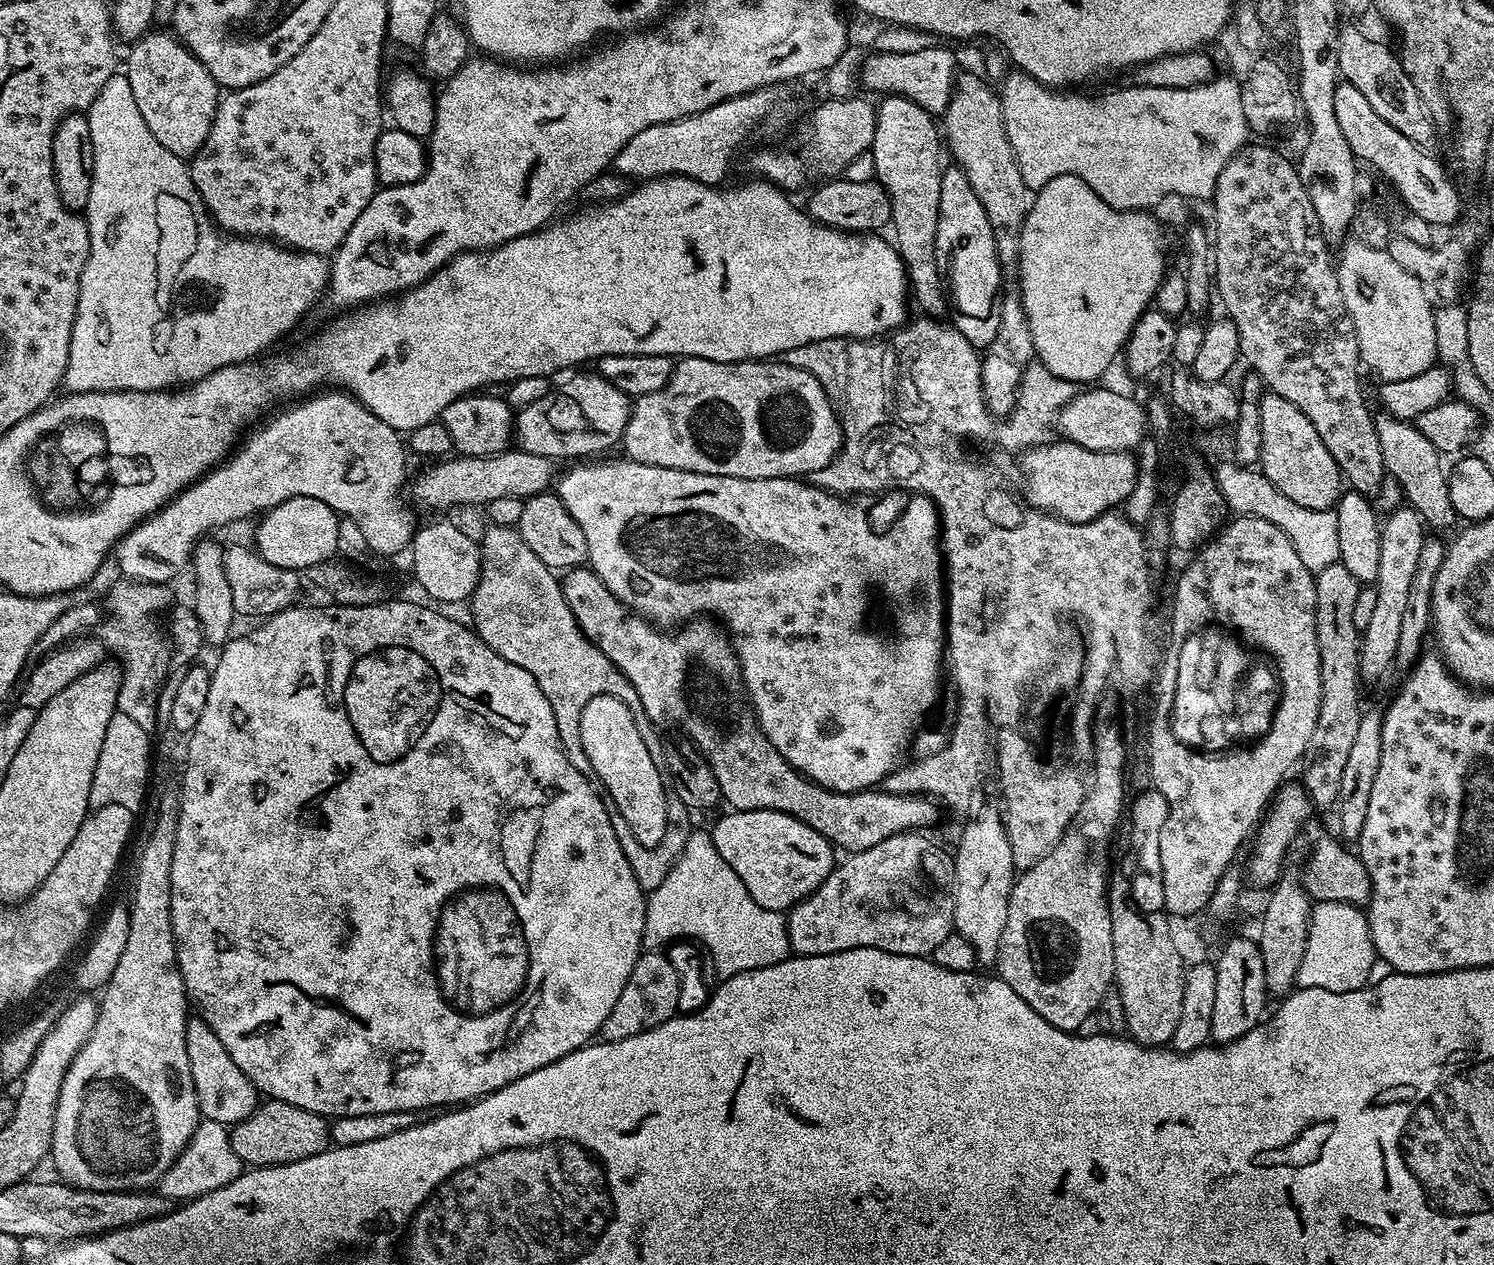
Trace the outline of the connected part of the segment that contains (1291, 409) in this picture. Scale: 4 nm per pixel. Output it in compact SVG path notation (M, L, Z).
M1265 391L1260 398L1260 421L1262 422L1262 446L1258 464L1267 480L1274 482L1274 486L1282 490L1282 494L1286 494L1290 502L1298 502L1298 506L1306 506L1310 510L1331 509L1342 495L1342 487L1340 488L1342 475L1338 462L1334 460L1329 450L1326 450L1326 445L1318 436L1318 431L1315 430L1310 418L1302 410L1298 410L1294 402L1286 402L1286 398Z

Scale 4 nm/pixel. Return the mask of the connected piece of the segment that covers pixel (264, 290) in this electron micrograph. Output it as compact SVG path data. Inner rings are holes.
M117 74L112 76L110 82L106 82L106 86L102 86L102 90L91 97L90 103L86 108L86 115L88 118L88 125L90 126L90 142L94 150L90 198L88 199L88 206L86 209L88 233L90 234L90 254L88 255L88 261L82 270L82 278L80 279L78 310L76 311L74 330L70 334L70 358L66 362L66 370L64 371L64 378L62 381L63 387L67 389L68 392L162 392L165 390L176 390L181 386L195 384L196 381L206 378L210 374L214 374L214 370L225 368L231 364L243 364L245 360L250 360L259 357L261 354L267 353L269 351L267 348L270 347L279 336L290 331L291 328L319 302L319 300L322 300L322 297L328 291L328 278L330 275L329 257L319 252L293 250L287 246L281 246L271 240L265 240L263 238L245 238L242 236L225 234L221 229L217 228L212 217L208 214L208 207L205 206L204 199L200 197L198 190L194 186L189 165L185 163L181 157L170 154L170 150L166 150L166 146L162 146L162 142L158 142L158 138L154 138L154 134L150 134L150 130L142 118L142 110L138 110L138 102L134 102L134 90L130 90L130 82L128 81L127 75Z

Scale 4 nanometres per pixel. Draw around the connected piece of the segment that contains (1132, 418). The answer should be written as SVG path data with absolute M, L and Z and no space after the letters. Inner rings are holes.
M1092 386L1089 392L1084 392L1084 390L1077 391L1076 395L1070 398L1070 402L1066 402L1066 406L1062 406L1062 410L1056 415L1056 428L1058 429L1059 435L1063 439L1068 440L1071 444L1077 444L1082 446L1086 450L1094 450L1095 452L1132 452L1136 450L1136 447L1140 444L1140 439L1145 439L1146 436L1146 425L1145 425L1145 405L1139 400L1131 400L1128 396L1123 396L1120 392L1115 392L1112 388L1096 388L1100 386Z

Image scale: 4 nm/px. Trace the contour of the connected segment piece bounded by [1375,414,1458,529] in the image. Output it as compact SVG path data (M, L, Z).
M1387 414L1375 417L1378 443L1384 459L1385 473L1402 489L1405 501L1417 512L1429 529L1448 528L1457 523L1458 517L1450 502L1449 473L1444 472L1442 454L1415 426L1407 420L1399 420Z

